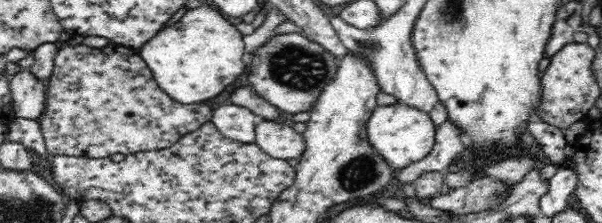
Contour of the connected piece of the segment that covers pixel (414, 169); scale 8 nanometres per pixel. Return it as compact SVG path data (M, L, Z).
M446 121L437 128L432 150L422 160L401 168L394 176L393 182L399 188L403 188L406 184L414 183L421 174L445 173L448 166L454 162L456 154L462 150L464 150L464 138L460 135L460 129L450 121Z

